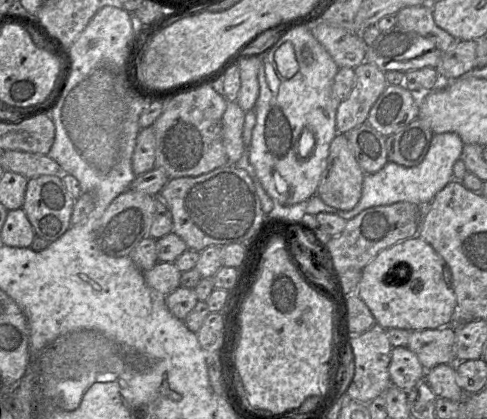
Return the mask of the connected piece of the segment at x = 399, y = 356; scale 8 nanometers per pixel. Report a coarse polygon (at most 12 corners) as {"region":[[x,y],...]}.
{"region":[[392,347],[393,386],[409,391],[426,370],[413,351]]}

